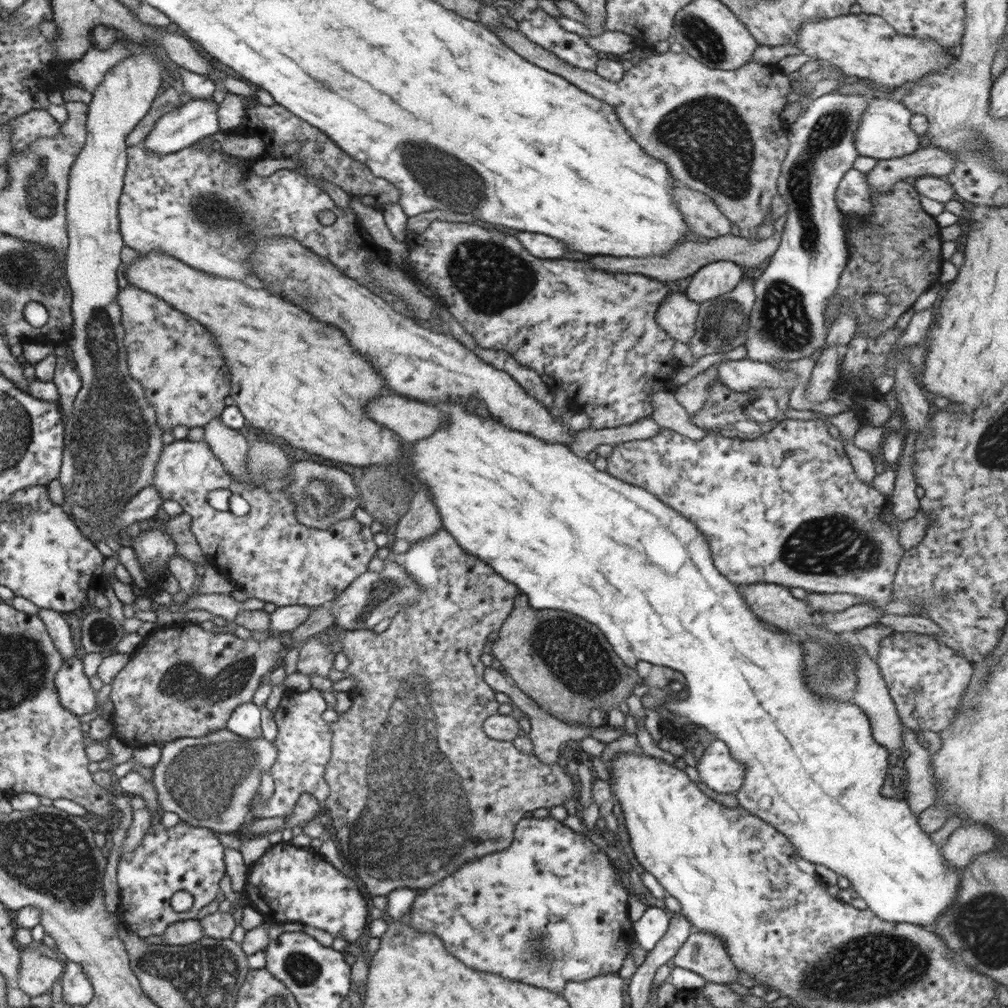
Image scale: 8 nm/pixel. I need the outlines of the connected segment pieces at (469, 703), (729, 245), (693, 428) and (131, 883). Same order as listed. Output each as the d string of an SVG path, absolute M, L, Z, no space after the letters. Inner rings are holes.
M444 528L440 529L436 534L429 536L425 540L415 542L404 553L397 554L395 561L410 573L412 578L421 586L419 598L415 600L411 606L405 606L396 616L394 616L386 630L382 633L375 633L373 630L354 630L346 631L337 628L336 626L328 627L323 630L320 635L327 634L327 638L331 642L338 644L338 651L348 654L349 666L345 670L345 676L354 676L356 678L355 684L360 684L360 672L364 670L372 670L374 678L370 678L372 682L378 680L376 672L380 670L380 682L398 682L392 688L392 696L388 698L388 704L382 704L382 700L374 706L372 698L374 698L374 688L364 686L368 692L362 692L362 686L355 686L358 696L362 696L362 700L366 700L368 706L364 706L364 702L358 702L360 708L360 716L364 718L364 714L374 712L374 714L382 714L384 712L384 724L378 730L376 736L372 736L370 732L362 732L362 746L372 746L372 754L368 756L368 785L371 793L368 797L366 806L362 809L360 818L354 821L354 824L348 824L350 828L350 846L348 852L342 854L344 862L350 866L356 876L362 880L362 884L366 886L366 892L373 896L386 896L398 888L410 888L417 891L426 889L438 881L446 878L448 875L456 872L464 863L472 862L486 854L494 853L508 849L508 846L514 842L514 829L516 823L520 819L524 819L526 812L538 810L538 808L554 808L565 804L569 798L574 798L575 784L572 781L572 776L564 771L562 763L554 766L548 766L534 755L533 753L523 753L515 747L511 746L511 742L504 742L489 738L483 730L483 723L486 718L498 713L499 703L496 701L495 690L486 684L483 677L485 666L480 661L480 655L483 653L484 644L491 640L497 630L503 625L509 612L512 610L515 596L520 594L519 587L508 582L502 578L488 563L480 560L477 556L468 554L456 541L455 538Z
M782 231L761 241L730 235L720 238L706 238L702 242L684 242L684 244L676 245L676 250L672 250L670 254L660 256L660 258L616 258L594 255L589 259L592 262L588 262L588 264L592 264L597 270L614 274L641 274L664 283L672 282L672 280L684 283L702 266L720 260L734 262L740 268L751 272L759 271L778 250L780 242L782 242Z
M674 390L658 391L652 395L653 413L660 428L674 430L692 440L702 440L708 435L706 431L690 421L687 410L678 404Z
M181 821L171 828L158 823L150 829L136 850L122 854L117 868L120 903L116 913L130 931L142 939L160 936L175 922L196 919L200 910L210 904L224 876L224 846L208 828L192 826ZM174 892L190 892L194 902L189 911L176 912L170 906Z

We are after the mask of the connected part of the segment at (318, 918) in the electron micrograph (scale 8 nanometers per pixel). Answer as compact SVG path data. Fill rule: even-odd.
M281 841L271 846L254 864L247 868L242 891L265 922L284 924L300 922L329 932L334 938L342 936L351 949L356 941L366 939L370 914L368 902L356 882L338 871L312 847L297 848Z

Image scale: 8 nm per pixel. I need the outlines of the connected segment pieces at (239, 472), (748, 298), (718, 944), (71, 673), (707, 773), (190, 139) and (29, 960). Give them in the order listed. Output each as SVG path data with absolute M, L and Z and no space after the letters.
M221 417L203 426L204 441L211 446L211 451L222 461L224 468L235 477L250 480L247 465L248 442L239 430L225 426Z
M745 274L732 292L722 294L720 298L700 303L698 318L696 319L696 330L687 344L693 357L700 359L708 354L728 352L740 345L744 345L754 302L754 280L751 278L751 274Z
M695 930L673 956L671 962L699 974L707 983L730 985L741 978L724 940L712 933Z
M76 655L63 659L64 670L60 670L60 694L64 694L64 706L68 706L68 711L80 717L92 712L96 706L96 694L90 688L90 682L86 678L86 674L82 672L82 662L78 660Z
M712 740L698 760L697 770L702 784L720 794L732 794L744 783L744 764L736 762L727 746L720 740Z
M211 98L186 101L174 110L162 115L150 134L143 140L142 146L161 155L170 154L192 146L195 142L199 142L204 137L210 136L210 134L216 134L220 130L218 103L212 101Z
M28 947L20 948L21 963L15 986L30 997L48 992L65 972L64 966L58 960L30 952Z

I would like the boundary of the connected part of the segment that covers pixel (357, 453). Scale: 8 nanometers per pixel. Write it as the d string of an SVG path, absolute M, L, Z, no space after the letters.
M152 253L138 256L136 260L125 268L124 276L125 285L138 287L149 294L156 294L158 298L164 298L166 302L172 302L172 306L176 306L176 310L184 310L184 314L192 314L192 318L200 318L200 322L204 322L204 326L208 326L208 330L212 330L212 334L216 334L216 342L220 342L220 350L224 350L224 359L227 360L228 375L231 376L232 398L252 426L266 430L266 432L272 432L272 438L280 438L280 442L288 442L296 448L310 452L310 454L324 456L324 462L340 462L340 466L360 466L367 470L370 464L386 464L388 460L394 464L394 462L402 462L404 460L402 444L400 442L396 444L392 432L388 432L388 428L385 426L374 424L362 412L362 408L369 403L368 400L370 398L390 394L385 382L383 382L383 378L381 378L380 369L376 369L374 363L370 359L366 359L364 354L353 350L345 334L339 328L316 320L309 312L302 311L292 303L284 302L282 297L274 295L274 293L268 292L264 288L259 288L255 285L252 285L252 288L248 288L250 284L194 270L188 264L180 262L179 259L172 258L168 254Z

